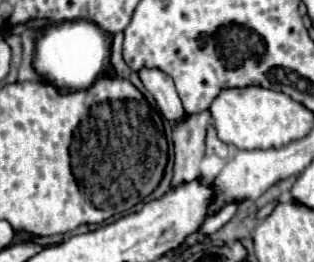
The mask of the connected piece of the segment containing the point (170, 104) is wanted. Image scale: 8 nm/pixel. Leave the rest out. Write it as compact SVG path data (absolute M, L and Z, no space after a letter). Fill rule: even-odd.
M142 68L138 72L138 76L140 76L144 88L154 96L164 118L168 118L170 122L178 122L180 118L184 118L182 102L176 94L174 82L172 82L172 78L168 78L168 74L164 74L162 70L156 70L156 68Z

